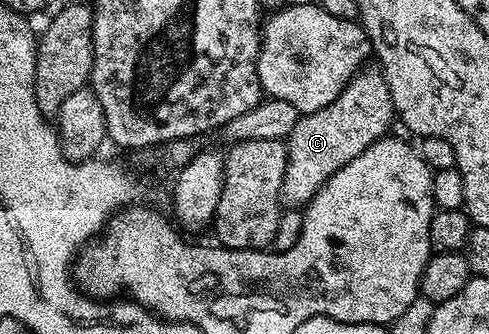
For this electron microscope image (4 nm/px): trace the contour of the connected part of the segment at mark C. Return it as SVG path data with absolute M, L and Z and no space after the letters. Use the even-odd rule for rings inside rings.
M363 68L353 77L348 84L340 91L340 95L336 99L332 99L332 103L328 103L328 107L324 107L315 113L307 113L299 116L296 127L292 127L290 136L285 138L286 142L286 170L284 171L284 179L282 180L282 204L286 207L302 207L307 201L314 198L314 192L327 181L332 175L336 175L336 171L340 171L340 167L344 167L344 163L352 163L352 159L356 159L356 155L360 155L360 151L364 151L372 143L376 143L380 138L387 136L391 132L390 124L395 124L396 114L394 104L392 103L392 95L388 91L388 83L383 79L381 72L377 68Z

